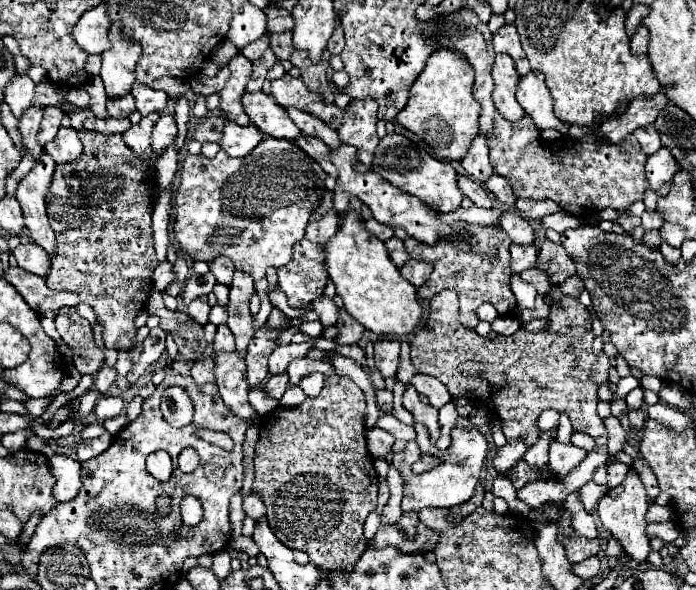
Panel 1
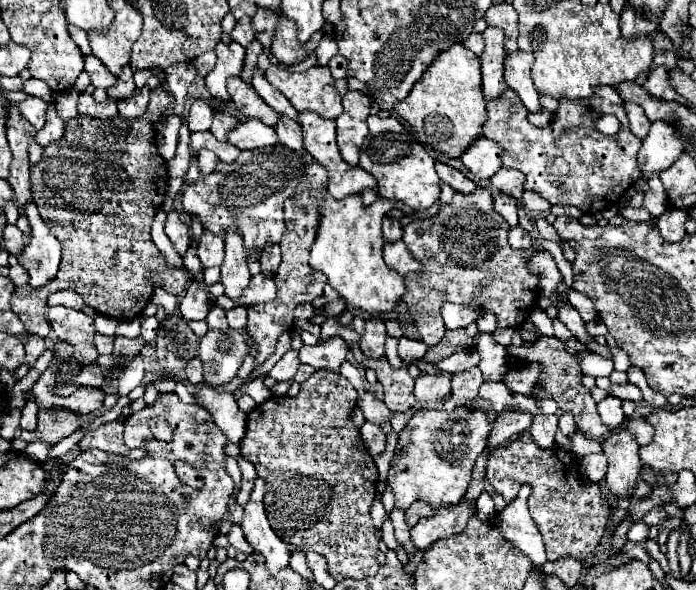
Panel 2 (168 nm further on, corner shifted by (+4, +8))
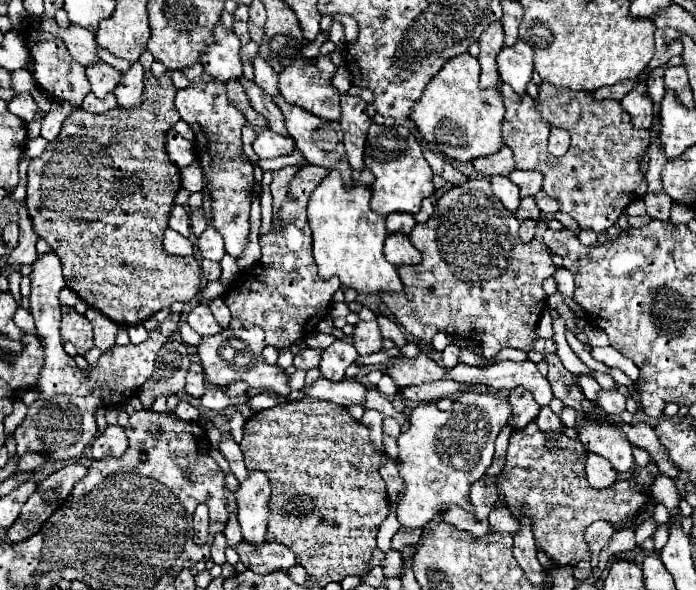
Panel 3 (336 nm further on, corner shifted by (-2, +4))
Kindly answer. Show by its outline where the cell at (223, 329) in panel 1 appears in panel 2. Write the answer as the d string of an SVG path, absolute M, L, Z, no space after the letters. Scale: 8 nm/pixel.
M213 305L207 315L207 325L209 325L209 329L229 329L227 319L225 319L225 311L221 307Z

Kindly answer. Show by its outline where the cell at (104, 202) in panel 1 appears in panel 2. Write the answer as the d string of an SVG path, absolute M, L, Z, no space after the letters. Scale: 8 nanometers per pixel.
M155 87L151 91L151 99L149 99L149 109L145 111L145 115L137 117L137 119L121 119L121 117L113 117L113 119L93 119L93 117L75 117L71 121L67 121L67 129L65 129L65 135L63 139L59 139L57 143L51 143L49 147L45 147L45 153L43 153L43 159L41 163L33 165L31 167L31 193L33 193L33 201L37 203L39 207L39 213L43 217L43 221L47 223L49 231L59 239L61 247L63 247L63 259L61 259L61 265L59 265L59 271L57 271L57 277L53 277L47 285L39 287L39 289L17 289L13 299L11 299L11 305L13 305L13 311L19 315L19 319L23 321L23 325L27 327L27 331L39 335L39 337L47 337L51 331L50 323L46 317L48 306L47 306L47 297L51 293L57 293L57 291L63 291L63 289L73 289L77 291L79 295L83 295L85 303L93 309L97 309L101 315L107 315L107 317L113 317L113 319L119 319L119 321L127 321L127 319L133 319L135 315L139 317L141 311L145 309L145 305L151 301L151 295L153 295L153 289L159 285L163 287L165 291L173 293L173 295L183 295L187 285L191 283L191 275L187 269L167 269L165 267L165 259L163 255L159 253L159 249L155 247L155 243L151 241L151 221L155 217L155 213L159 211L159 207L163 205L165 201L165 191L167 191L167 165L163 161L163 157L159 155L157 151L157 143L155 143L155 131L153 131L153 125L155 121L159 119L159 115L163 115L171 105L171 95L169 91L165 91L163 87Z

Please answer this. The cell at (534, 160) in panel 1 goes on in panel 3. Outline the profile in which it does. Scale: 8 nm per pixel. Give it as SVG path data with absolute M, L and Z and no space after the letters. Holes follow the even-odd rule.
M541 81L541 85L539 85L539 99L537 99L537 101L531 99L529 95L525 95L525 97L517 95L517 93L515 93L509 85L505 85L505 83L501 85L501 93L503 93L503 101L505 101L505 117L503 117L503 129L501 129L501 131L503 131L503 141L505 141L505 145L509 145L509 147L513 149L517 169L537 169L537 171L541 171L541 173L545 175L543 191L545 191L547 195L555 197L555 199L561 203L561 211L567 213L567 215L571 215L571 217L579 223L579 229L591 229L591 231L595 231L597 235L603 233L603 231L607 231L611 225L617 223L617 219L625 213L627 205L629 205L635 197L643 197L643 195L645 195L647 185L645 185L645 179L643 179L643 175L641 175L641 165L639 165L639 163L641 163L641 159L643 159L643 155L645 155L645 151L647 151L647 147L649 147L649 143L651 143L651 135L649 135L647 129L635 129L633 123L631 123L631 117L625 113L625 109L621 109L621 105L619 105L617 101L611 101L611 99L595 101L593 97L589 97L589 93L565 93L565 91L557 89L555 85L549 85L547 81ZM551 125L555 125L555 127L565 129L565 131L571 133L571 145L569 145L569 151L567 151L563 157L553 157L553 155L547 151L547 139L549 139L549 133L551 133Z

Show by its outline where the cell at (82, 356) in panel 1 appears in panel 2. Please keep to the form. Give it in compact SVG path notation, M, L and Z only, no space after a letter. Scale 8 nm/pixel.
M49 307L47 319L55 335L73 347L73 359L85 367L97 361L99 353L95 349L95 325L83 311L67 307Z

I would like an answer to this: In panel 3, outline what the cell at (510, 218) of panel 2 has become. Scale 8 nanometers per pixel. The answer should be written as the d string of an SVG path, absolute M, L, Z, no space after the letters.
M503 175L491 177L491 189L493 189L493 193L501 199L501 203L503 203L511 213L517 211L517 205L519 205L519 201L521 201L521 197L519 197L517 185L513 185L513 181L509 181L509 177L503 177Z

